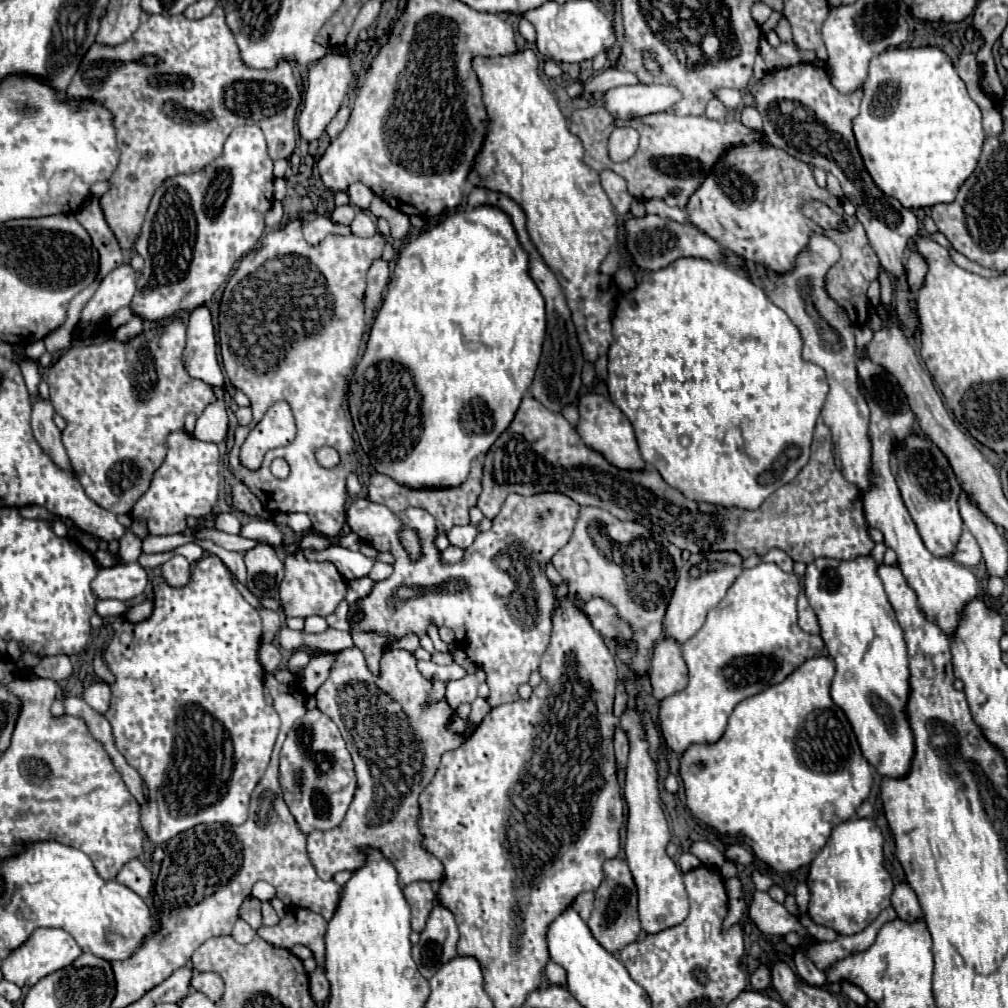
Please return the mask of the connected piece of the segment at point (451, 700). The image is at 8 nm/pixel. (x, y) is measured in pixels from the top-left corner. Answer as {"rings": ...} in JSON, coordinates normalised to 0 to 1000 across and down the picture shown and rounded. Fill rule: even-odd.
{"rings":[[[473,663],[471,669],[463,669],[457,675],[445,675],[441,677],[441,696],[445,698],[447,704],[453,704],[455,698],[467,698],[473,692],[473,681],[475,677],[481,675],[481,669],[477,663]]]}

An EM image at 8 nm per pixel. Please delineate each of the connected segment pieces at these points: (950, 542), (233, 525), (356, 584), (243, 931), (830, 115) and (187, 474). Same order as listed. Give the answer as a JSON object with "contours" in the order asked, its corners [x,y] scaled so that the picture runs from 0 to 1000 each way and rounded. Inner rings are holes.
{"contours":[[[[906,431],[898,437],[898,440],[888,442],[884,452],[884,466],[892,480],[896,498],[906,518],[910,520],[920,546],[924,550],[930,550],[930,554],[945,552],[945,546],[949,544],[949,534],[953,534],[955,528],[955,516],[949,504],[953,482],[938,450],[922,435],[912,435],[910,431]]],[[[215,510],[215,514],[213,514],[213,524],[219,526],[219,528],[231,528],[231,530],[235,530],[235,528],[239,528],[239,518],[237,518],[235,512]]],[[[365,571],[348,576],[346,583],[344,583],[344,591],[342,591],[344,597],[346,597],[346,601],[350,601],[352,595],[360,593],[362,589],[366,589],[368,583],[370,583],[370,579],[372,579],[372,577],[370,577]]],[[[237,913],[231,921],[231,931],[237,935],[237,937],[245,937],[249,935],[249,931],[253,929],[253,923],[243,915],[243,913]]],[[[797,62],[777,69],[767,69],[767,73],[759,73],[745,87],[745,93],[749,97],[753,113],[757,115],[759,137],[767,145],[797,159],[799,163],[809,163],[832,177],[838,194],[850,206],[850,216],[856,222],[862,242],[874,258],[874,264],[880,270],[888,272],[892,278],[898,270],[896,250],[902,238],[910,234],[910,216],[888,196],[878,196],[876,200],[876,190],[866,183],[854,161],[854,153],[844,129],[844,119],[852,113],[856,87],[846,89],[846,93],[834,93],[822,81],[818,67]]],[[[184,425],[166,437],[166,454],[154,468],[148,486],[134,498],[130,512],[146,518],[150,532],[178,530],[186,526],[184,514],[203,514],[211,510],[217,488],[217,446],[213,438],[199,438]]]]}

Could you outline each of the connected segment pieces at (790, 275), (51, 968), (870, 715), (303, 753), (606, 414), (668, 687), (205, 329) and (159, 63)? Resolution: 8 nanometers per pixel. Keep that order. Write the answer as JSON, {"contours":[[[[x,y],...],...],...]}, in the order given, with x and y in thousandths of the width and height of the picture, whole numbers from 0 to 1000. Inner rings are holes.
{"contours":[[[[807,230],[803,234],[801,246],[791,252],[787,260],[787,268],[763,276],[761,266],[749,260],[739,260],[739,264],[735,264],[733,270],[743,274],[765,296],[765,300],[771,302],[785,315],[785,319],[793,325],[797,335],[797,355],[818,367],[822,389],[814,413],[826,433],[828,460],[842,478],[846,478],[858,488],[862,484],[862,474],[864,474],[862,472],[864,438],[860,435],[862,405],[850,381],[848,331],[838,308],[818,288],[820,268],[832,258],[832,254],[834,254],[832,246],[824,236],[820,236],[814,230]]],[[[37,921],[17,942],[13,942],[7,950],[1,952],[1,964],[3,964],[3,970],[7,970],[9,974],[15,974],[17,978],[33,978],[47,966],[68,958],[78,946],[80,946],[80,940],[76,938],[76,935],[68,925],[59,921]]],[[[852,552],[848,556],[811,554],[801,560],[797,579],[801,595],[813,615],[814,633],[822,645],[822,651],[830,659],[830,667],[824,679],[824,692],[842,712],[854,746],[858,748],[862,758],[870,762],[872,768],[890,772],[902,764],[906,752],[906,728],[898,710],[898,698],[902,690],[902,657],[896,625],[890,619],[870,563],[872,560],[864,552]]],[[[314,702],[305,706],[301,712],[297,712],[287,724],[279,742],[279,784],[281,784],[283,798],[293,810],[297,821],[303,827],[307,827],[311,823],[326,823],[326,821],[336,819],[350,794],[352,778],[354,778],[354,772],[350,766],[346,744],[342,740],[342,734],[338,732],[336,722],[330,718],[330,714],[324,712],[320,706],[316,706]]],[[[582,389],[574,395],[572,407],[574,407],[572,431],[576,433],[576,437],[584,444],[596,448],[612,464],[618,464],[618,466],[636,466],[636,464],[640,464],[640,458],[634,450],[632,437],[630,437],[628,423],[626,423],[624,415],[620,415],[620,411],[602,393],[592,391],[592,389]]],[[[660,633],[650,641],[644,675],[648,683],[646,690],[650,694],[672,688],[682,681],[682,661],[676,651],[676,641],[670,635]]],[[[197,304],[188,312],[186,341],[182,347],[184,367],[189,375],[203,381],[221,381],[221,371],[215,361],[215,343],[209,312],[203,304]]],[[[217,6],[211,10],[209,16],[199,20],[188,20],[182,14],[148,16],[136,28],[130,40],[126,40],[124,44],[118,46],[92,44],[84,54],[76,73],[72,75],[72,81],[66,87],[66,99],[72,107],[78,107],[82,99],[94,101],[104,105],[112,113],[112,125],[116,129],[116,145],[120,149],[120,159],[116,163],[116,169],[108,177],[110,188],[104,190],[98,198],[100,198],[100,208],[104,212],[104,220],[112,228],[122,248],[132,246],[140,230],[146,204],[156,185],[172,173],[188,173],[205,165],[209,159],[213,159],[219,153],[225,135],[235,125],[239,123],[259,125],[267,145],[267,155],[271,159],[287,157],[295,143],[293,111],[299,101],[299,93],[295,89],[289,63],[279,62],[273,69],[245,67],[237,58],[237,48],[223,24],[223,12]],[[263,81],[271,83],[271,93],[267,87],[267,95],[265,91],[261,91],[263,87],[259,85]]]]}

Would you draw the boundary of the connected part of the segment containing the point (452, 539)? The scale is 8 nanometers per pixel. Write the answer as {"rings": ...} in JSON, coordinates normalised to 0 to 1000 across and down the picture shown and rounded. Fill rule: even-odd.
{"rings":[[[465,520],[465,522],[449,522],[449,524],[445,526],[443,534],[445,534],[445,540],[447,540],[447,542],[453,542],[453,544],[461,546],[461,544],[465,544],[465,542],[469,540],[473,528],[475,528],[475,526],[471,526],[467,520]]]}

